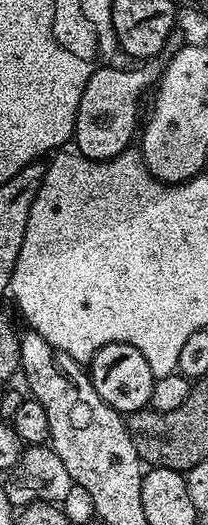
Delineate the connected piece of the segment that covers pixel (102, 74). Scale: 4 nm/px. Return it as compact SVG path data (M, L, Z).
M160 55L144 60L142 65L135 65L133 69L98 66L84 86L82 100L79 101L73 138L76 150L91 160L103 161L113 159L128 150L132 137L134 140L137 133L138 101L147 88L151 86L151 89L158 84L166 62L166 58Z

